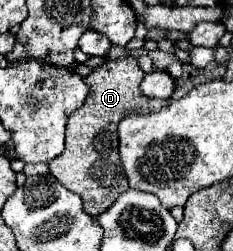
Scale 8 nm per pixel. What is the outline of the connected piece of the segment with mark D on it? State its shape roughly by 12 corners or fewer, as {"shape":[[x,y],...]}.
{"shape":[[137,58],[85,78],[51,176],[99,216],[129,190],[117,152],[127,114],[161,110],[141,94]]}

